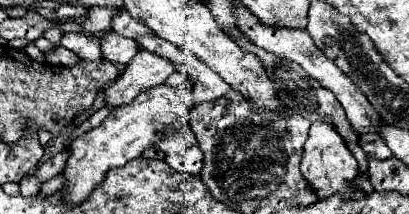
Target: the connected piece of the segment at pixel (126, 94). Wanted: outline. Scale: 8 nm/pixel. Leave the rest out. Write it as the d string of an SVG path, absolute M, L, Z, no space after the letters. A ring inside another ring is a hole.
M140 51L136 57L130 59L124 73L104 89L106 107L122 107L128 101L132 101L140 91L146 91L148 87L160 85L166 81L168 75L172 75L176 67L154 53Z

